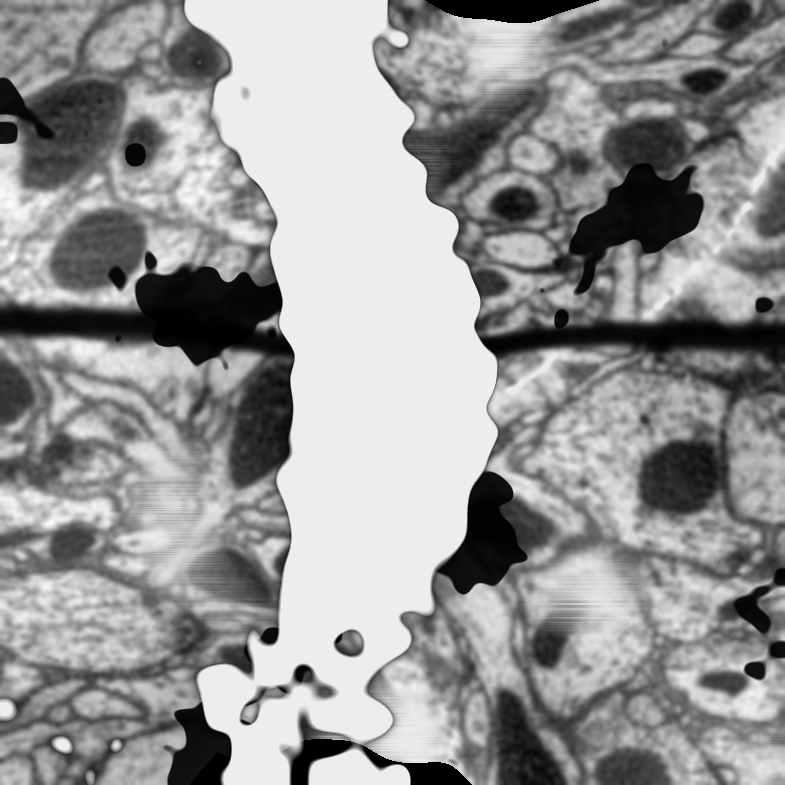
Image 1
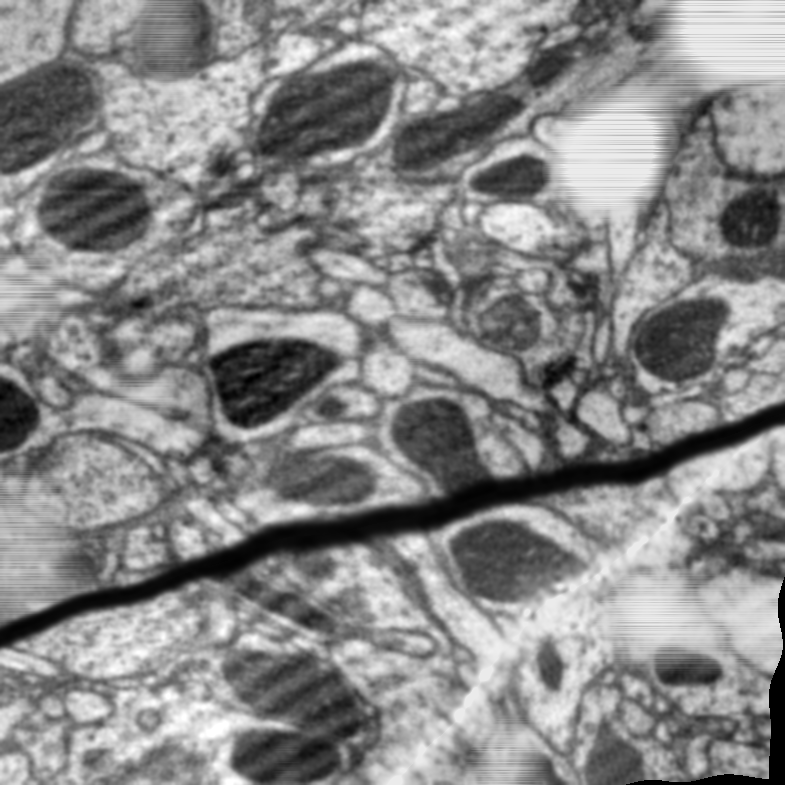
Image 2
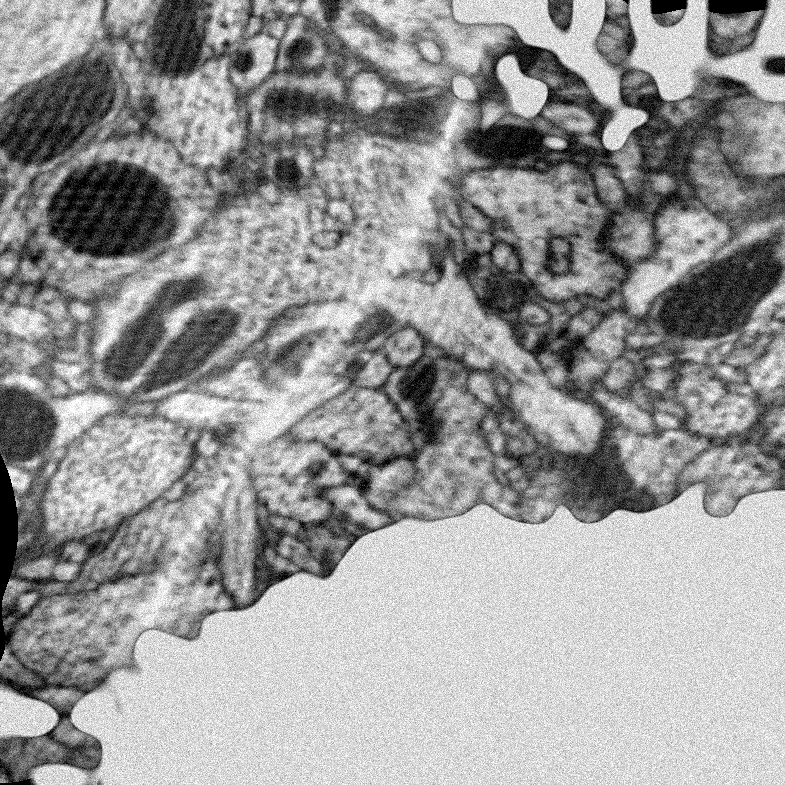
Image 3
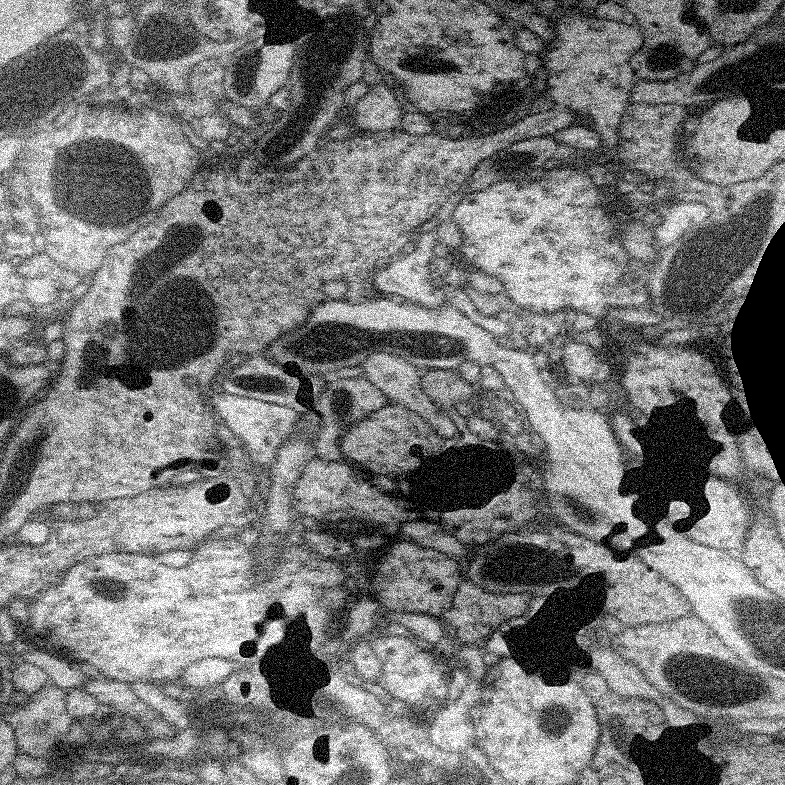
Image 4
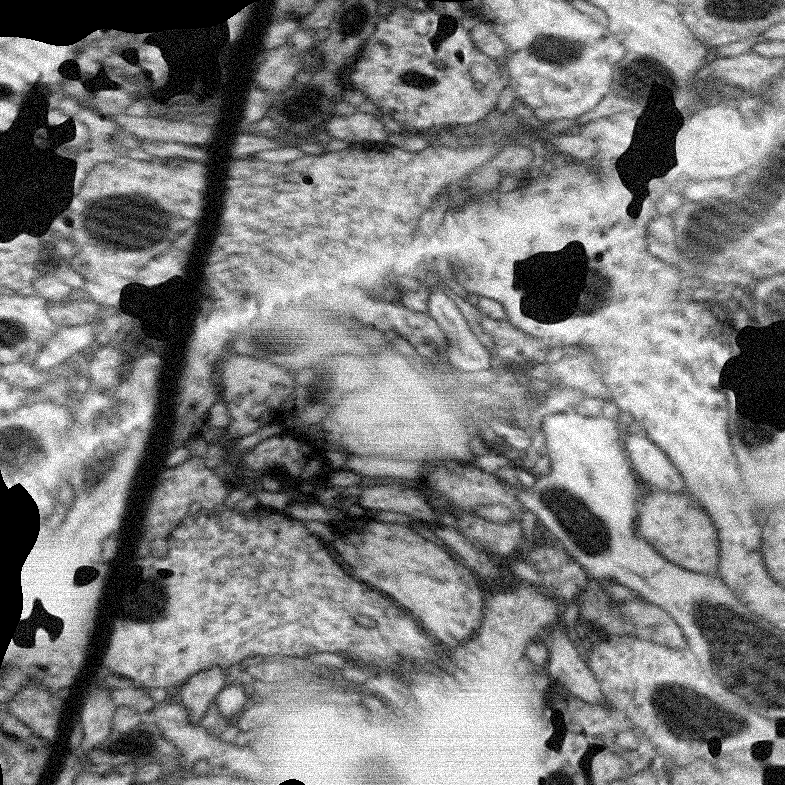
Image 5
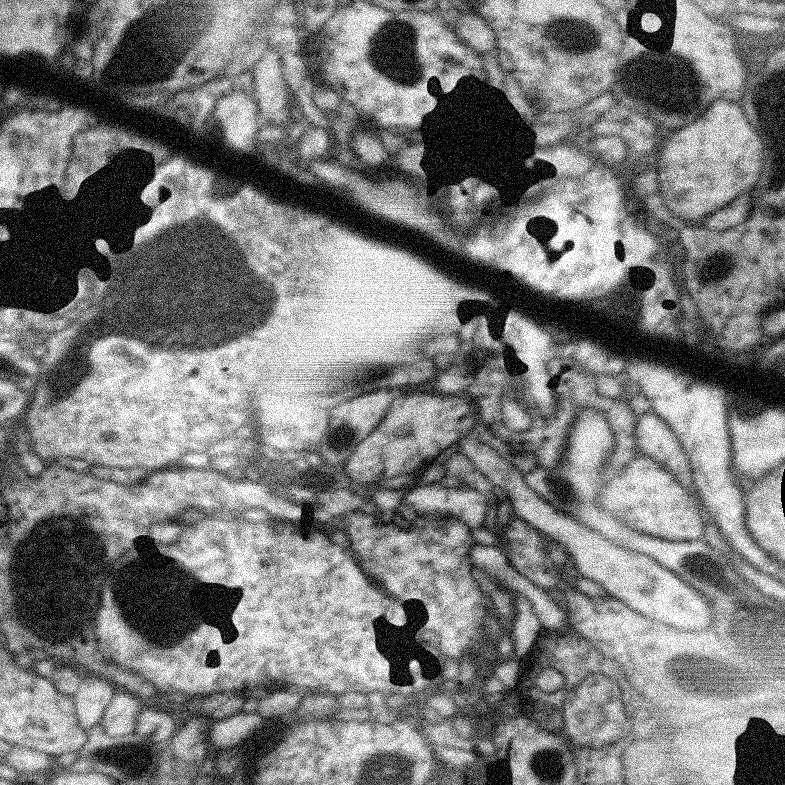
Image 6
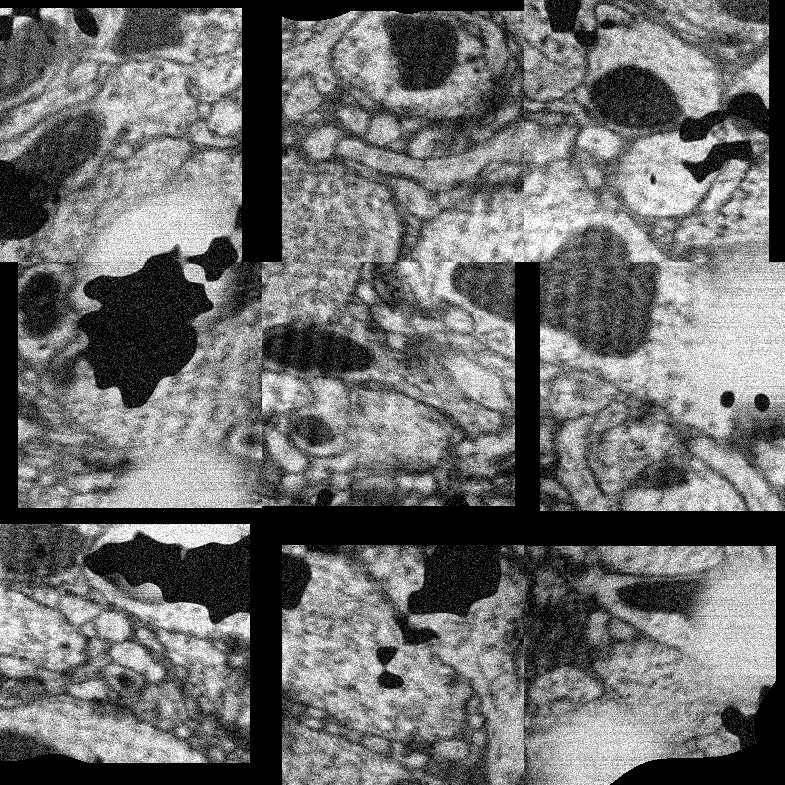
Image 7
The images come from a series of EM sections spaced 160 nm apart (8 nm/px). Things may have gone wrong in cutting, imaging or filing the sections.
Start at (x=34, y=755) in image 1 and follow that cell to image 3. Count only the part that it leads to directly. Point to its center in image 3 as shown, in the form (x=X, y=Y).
(x=30, y=756)

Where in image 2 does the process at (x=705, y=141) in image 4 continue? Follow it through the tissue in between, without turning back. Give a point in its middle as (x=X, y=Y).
(x=768, y=128)

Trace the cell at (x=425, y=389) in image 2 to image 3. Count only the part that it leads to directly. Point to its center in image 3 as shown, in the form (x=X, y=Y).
(x=459, y=499)

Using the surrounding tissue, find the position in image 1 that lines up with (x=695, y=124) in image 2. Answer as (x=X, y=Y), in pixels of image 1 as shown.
(x=702, y=134)

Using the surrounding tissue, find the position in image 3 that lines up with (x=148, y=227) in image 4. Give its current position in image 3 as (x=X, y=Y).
(x=161, y=248)

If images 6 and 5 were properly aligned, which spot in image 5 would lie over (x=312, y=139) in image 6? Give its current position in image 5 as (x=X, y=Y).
(x=322, y=131)

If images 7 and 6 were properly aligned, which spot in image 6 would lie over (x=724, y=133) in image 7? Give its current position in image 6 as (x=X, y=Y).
(x=756, y=127)

